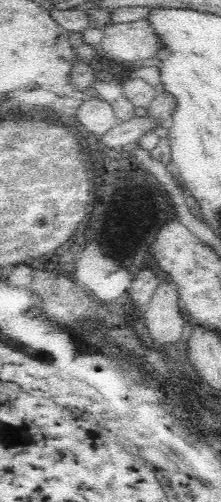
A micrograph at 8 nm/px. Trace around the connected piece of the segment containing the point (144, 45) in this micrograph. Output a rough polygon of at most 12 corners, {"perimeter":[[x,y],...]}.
{"perimeter":[[146,18],[110,23],[101,46],[110,59],[133,64],[162,49]]}

